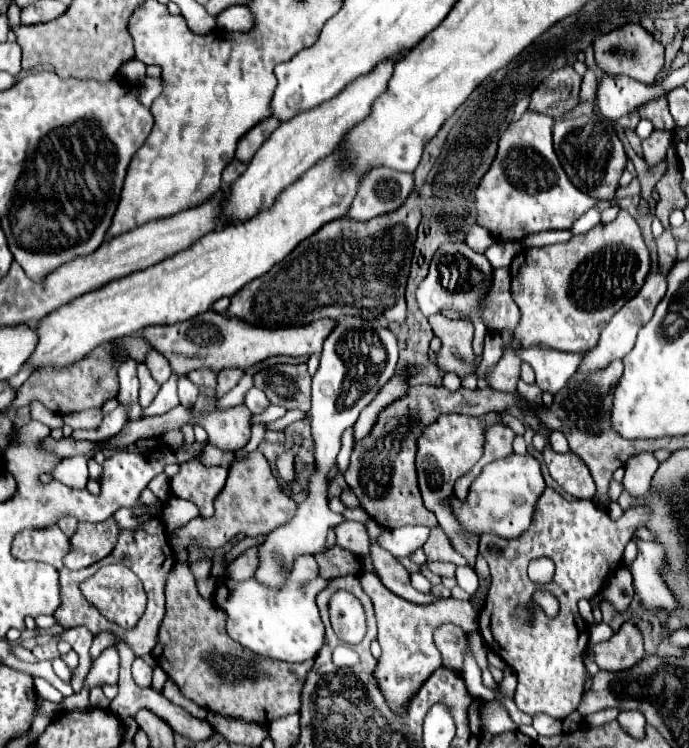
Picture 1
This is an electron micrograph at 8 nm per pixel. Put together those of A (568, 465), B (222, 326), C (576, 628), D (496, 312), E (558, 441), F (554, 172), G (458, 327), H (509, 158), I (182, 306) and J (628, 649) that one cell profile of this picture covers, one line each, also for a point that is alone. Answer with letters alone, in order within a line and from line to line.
A
B
C
D
E
F H
G
I
J

